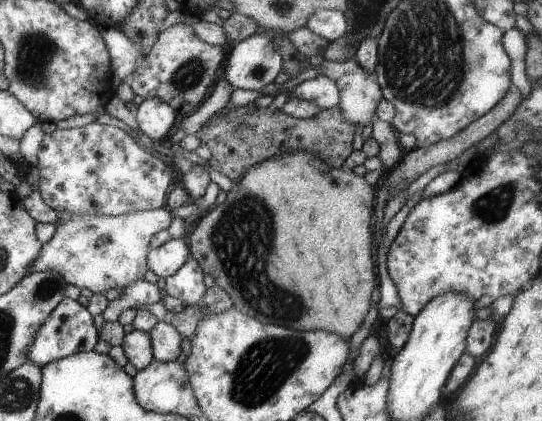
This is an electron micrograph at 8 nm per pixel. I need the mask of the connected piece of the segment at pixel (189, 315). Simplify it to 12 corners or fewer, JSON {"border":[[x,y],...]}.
{"border":[[160,301],[134,308],[148,311],[157,321],[172,325],[181,338],[193,337],[205,314],[189,306],[167,312]]}

